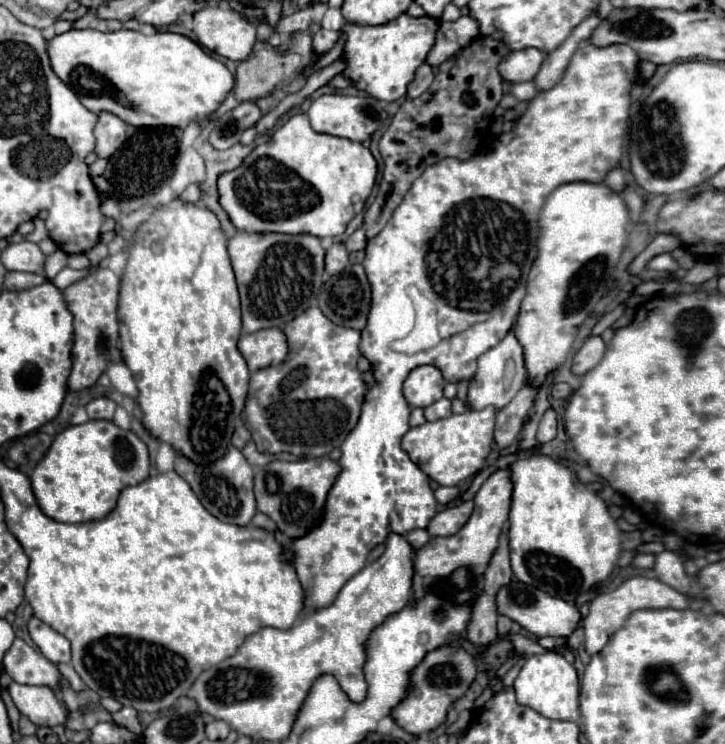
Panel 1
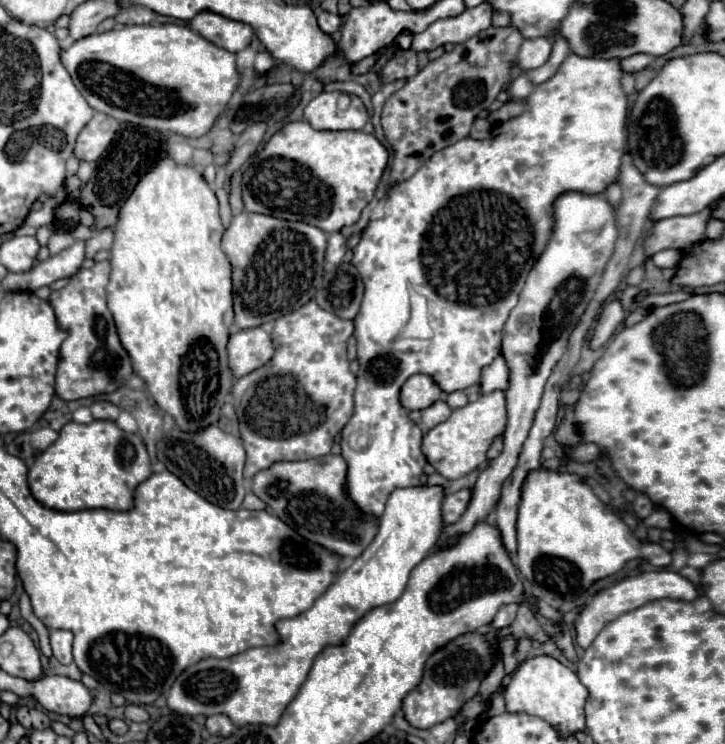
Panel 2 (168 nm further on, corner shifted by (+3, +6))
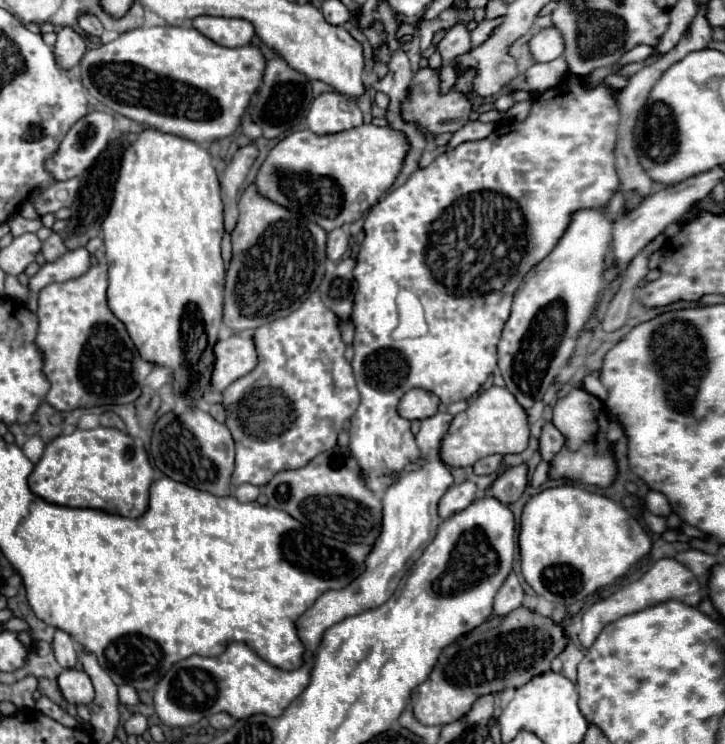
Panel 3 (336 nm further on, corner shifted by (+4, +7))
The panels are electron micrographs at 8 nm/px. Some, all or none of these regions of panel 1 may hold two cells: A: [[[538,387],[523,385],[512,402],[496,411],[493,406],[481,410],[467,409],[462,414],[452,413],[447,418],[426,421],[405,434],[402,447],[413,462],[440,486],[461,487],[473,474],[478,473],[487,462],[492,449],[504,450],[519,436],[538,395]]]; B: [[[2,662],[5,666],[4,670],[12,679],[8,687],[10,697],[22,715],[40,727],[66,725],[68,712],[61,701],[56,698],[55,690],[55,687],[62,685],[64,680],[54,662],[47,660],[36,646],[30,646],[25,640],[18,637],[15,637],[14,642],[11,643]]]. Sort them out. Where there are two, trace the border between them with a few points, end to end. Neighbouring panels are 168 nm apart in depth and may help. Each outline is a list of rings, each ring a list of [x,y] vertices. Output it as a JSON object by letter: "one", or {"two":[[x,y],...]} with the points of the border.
{"A":{"two":[[498,411],[493,428],[493,444],[495,447]]},"B":{"two":[[12,681],[24,684],[48,685],[54,689]]}}

